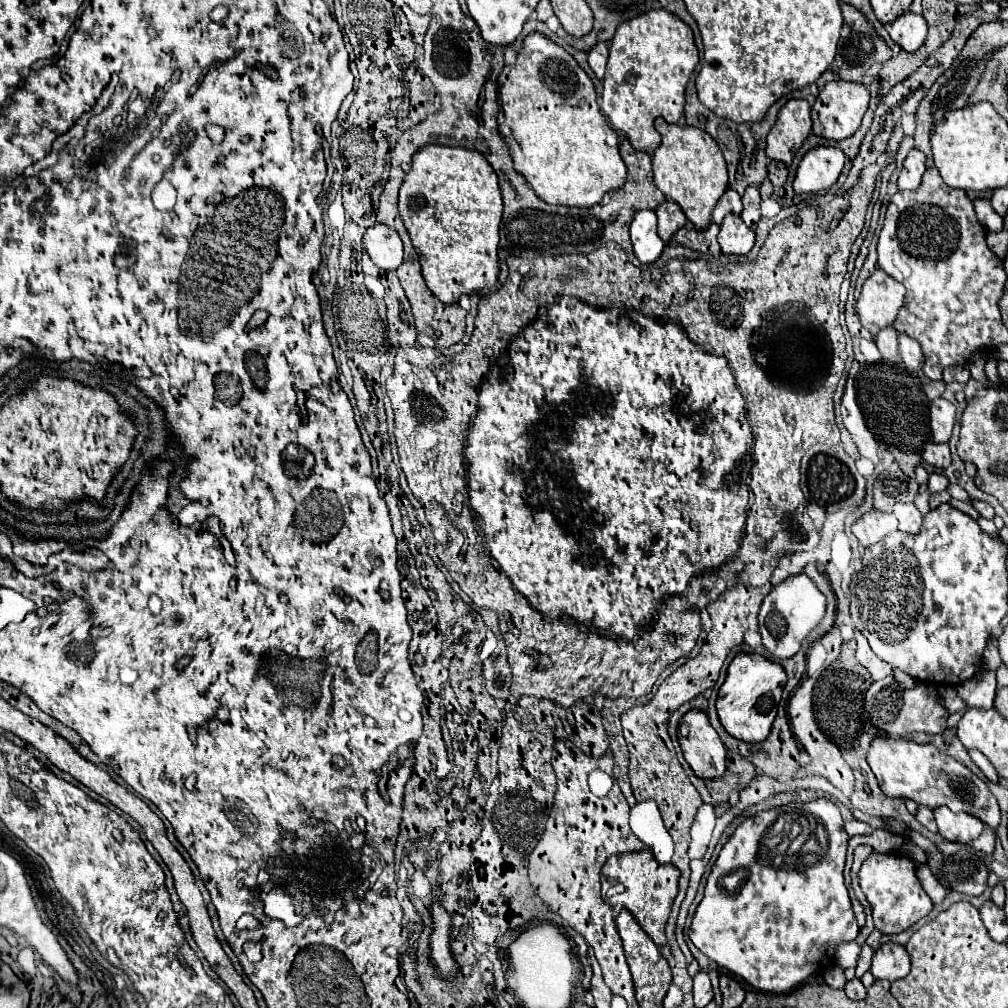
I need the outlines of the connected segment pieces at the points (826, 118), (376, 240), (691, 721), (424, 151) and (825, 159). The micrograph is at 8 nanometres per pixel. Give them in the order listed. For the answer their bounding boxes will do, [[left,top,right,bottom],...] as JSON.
[[811,82,869,140],[363,224,403,272],[679,710,727,778],[399,144,503,304],[793,146,845,194]]

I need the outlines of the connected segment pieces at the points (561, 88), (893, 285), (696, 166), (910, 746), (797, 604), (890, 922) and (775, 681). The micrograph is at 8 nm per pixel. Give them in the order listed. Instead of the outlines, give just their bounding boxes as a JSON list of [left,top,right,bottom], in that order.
[[497,32,625,206],[857,268,905,336],[653,118,727,230],[867,738,1001,830],[759,574,827,658],[859,852,933,934],[717,652,785,742]]

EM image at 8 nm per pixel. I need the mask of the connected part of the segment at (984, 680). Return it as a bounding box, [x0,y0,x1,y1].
[957,670,996,708]

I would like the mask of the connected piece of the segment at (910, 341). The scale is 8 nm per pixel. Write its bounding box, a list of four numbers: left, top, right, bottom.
[899,334,925,370]

